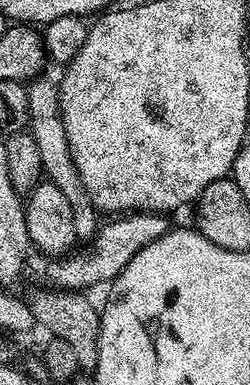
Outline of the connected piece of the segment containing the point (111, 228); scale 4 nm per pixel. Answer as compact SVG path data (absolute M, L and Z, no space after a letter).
M134 212L106 220L109 221L106 224L104 221L98 227L91 241L93 249L90 250L89 256L77 256L74 260L53 258L48 261L48 283L54 289L89 290L87 288L93 288L96 284L108 285L125 269L127 262L131 262L131 258L135 258L135 254L143 250L143 246L151 246L155 238L159 238L171 228L170 217L160 212Z

